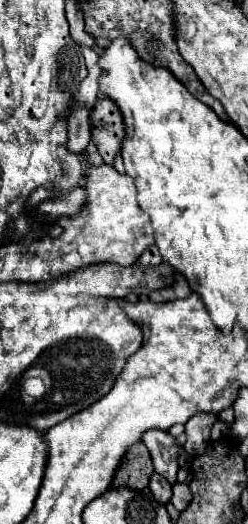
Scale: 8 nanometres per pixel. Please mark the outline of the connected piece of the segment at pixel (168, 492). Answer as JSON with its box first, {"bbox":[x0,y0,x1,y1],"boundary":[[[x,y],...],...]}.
{"bbox":[150,473,172,503],"boundary":[[[154,473],[150,477],[150,491],[160,503],[166,503],[172,497],[172,485],[160,473]]]}

